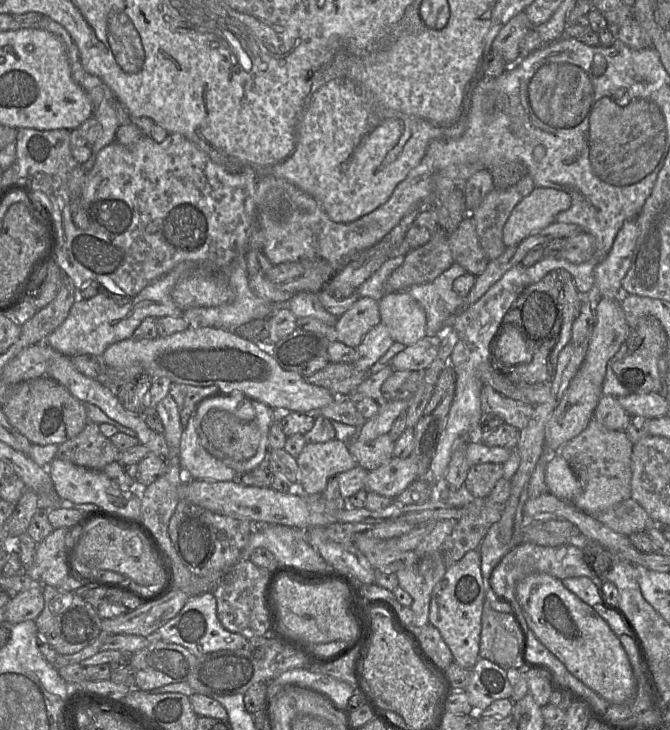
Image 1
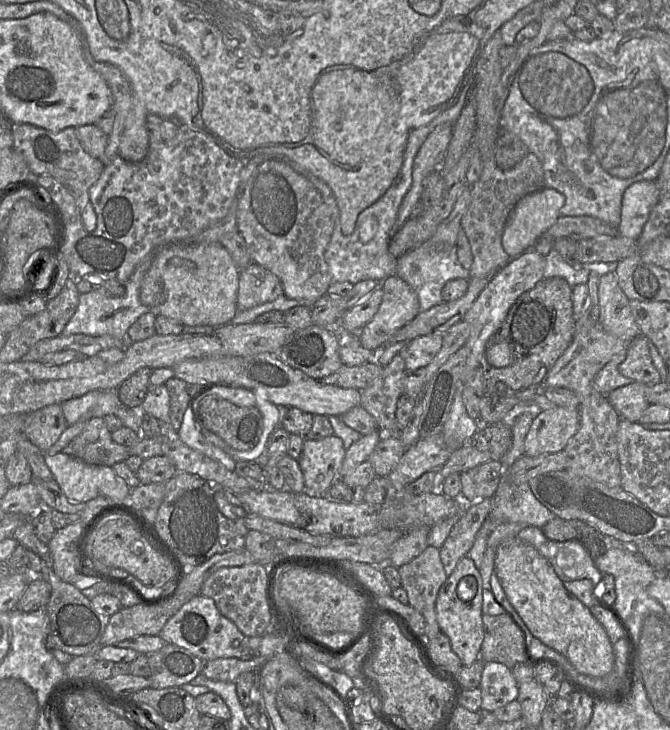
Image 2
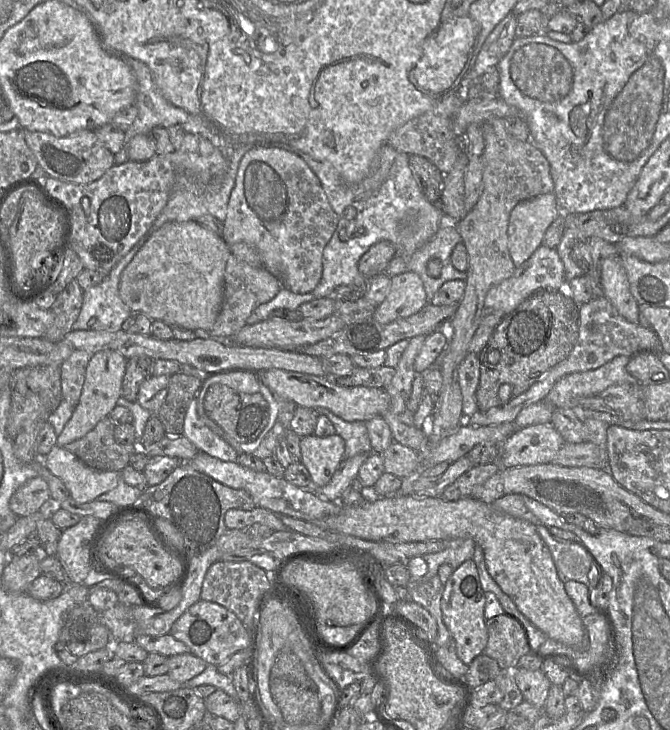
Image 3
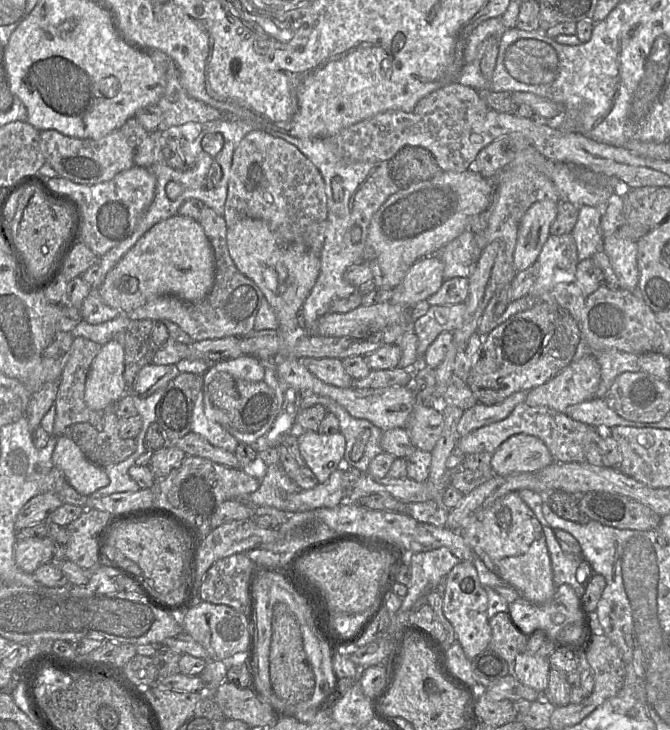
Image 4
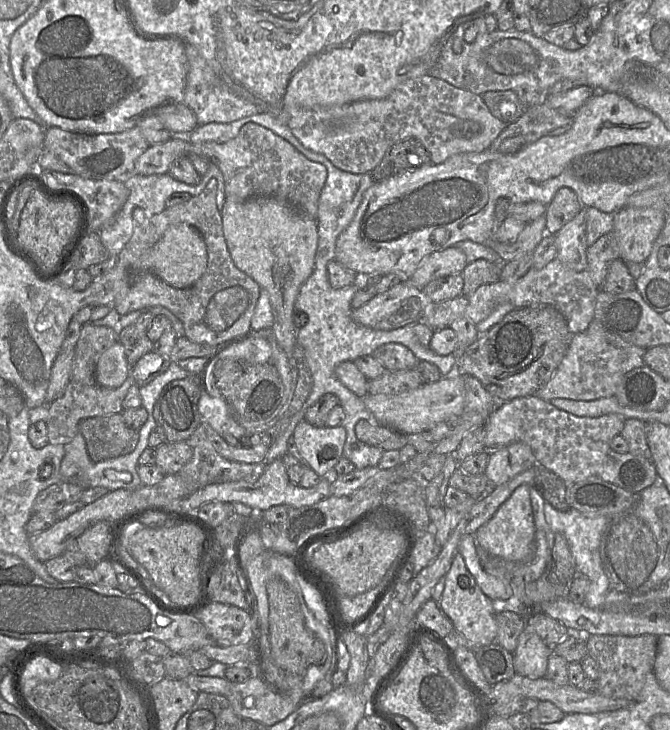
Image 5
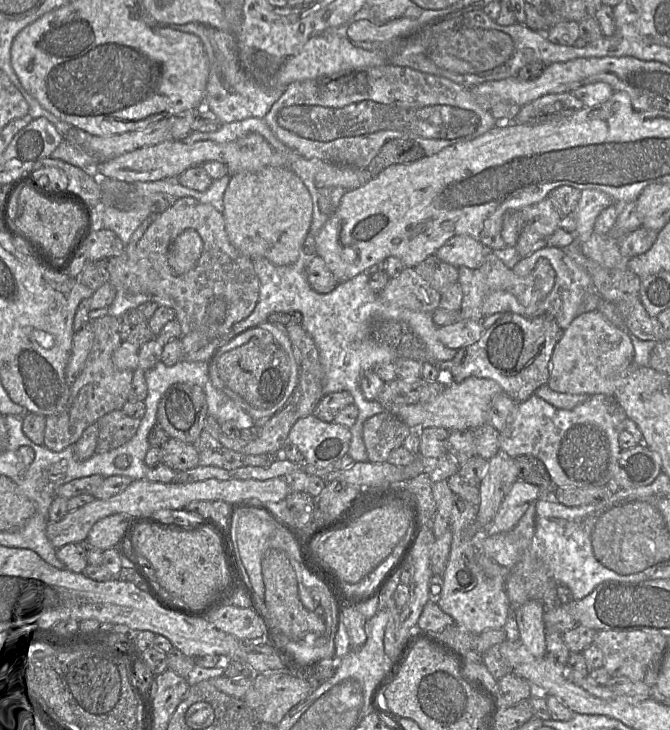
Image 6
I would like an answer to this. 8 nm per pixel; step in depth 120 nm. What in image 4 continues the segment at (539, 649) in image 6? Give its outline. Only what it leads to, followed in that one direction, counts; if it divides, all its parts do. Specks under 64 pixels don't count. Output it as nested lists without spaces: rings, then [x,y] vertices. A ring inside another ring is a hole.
[[[524,651],[514,660],[514,676],[524,685],[539,692],[548,687],[550,663],[548,657],[535,656]]]

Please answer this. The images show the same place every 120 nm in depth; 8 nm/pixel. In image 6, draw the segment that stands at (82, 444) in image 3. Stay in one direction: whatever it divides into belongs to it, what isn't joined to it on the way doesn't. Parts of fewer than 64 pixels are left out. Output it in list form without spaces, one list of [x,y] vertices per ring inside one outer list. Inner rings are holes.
[[[114,410],[96,423],[99,435],[95,453],[105,453],[130,441],[137,432],[140,420],[127,416],[122,410]]]

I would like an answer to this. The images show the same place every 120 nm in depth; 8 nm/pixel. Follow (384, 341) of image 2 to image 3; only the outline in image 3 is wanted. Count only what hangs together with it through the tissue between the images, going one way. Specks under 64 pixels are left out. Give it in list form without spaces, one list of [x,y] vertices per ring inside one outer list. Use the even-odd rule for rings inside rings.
[[[406,271],[391,277],[387,296],[372,317],[381,324],[388,324],[419,312],[427,303],[421,278],[412,271]]]

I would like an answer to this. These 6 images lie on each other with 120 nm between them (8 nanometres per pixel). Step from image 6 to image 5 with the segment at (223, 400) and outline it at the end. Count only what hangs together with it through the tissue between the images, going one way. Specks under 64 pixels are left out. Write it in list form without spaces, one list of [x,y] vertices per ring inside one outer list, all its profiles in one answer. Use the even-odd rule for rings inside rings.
[[[201,386],[201,395],[198,401],[198,412],[201,423],[209,424],[220,436],[232,435],[241,438],[246,430],[230,415],[227,405],[219,398],[210,396],[206,387]]]

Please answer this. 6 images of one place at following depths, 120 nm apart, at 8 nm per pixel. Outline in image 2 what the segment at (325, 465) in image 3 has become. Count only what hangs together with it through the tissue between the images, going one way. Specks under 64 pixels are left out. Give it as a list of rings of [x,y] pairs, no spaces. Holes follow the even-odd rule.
[[[335,435],[319,440],[305,438],[298,458],[304,476],[304,492],[325,495],[333,482],[339,479],[345,453],[343,441]]]

